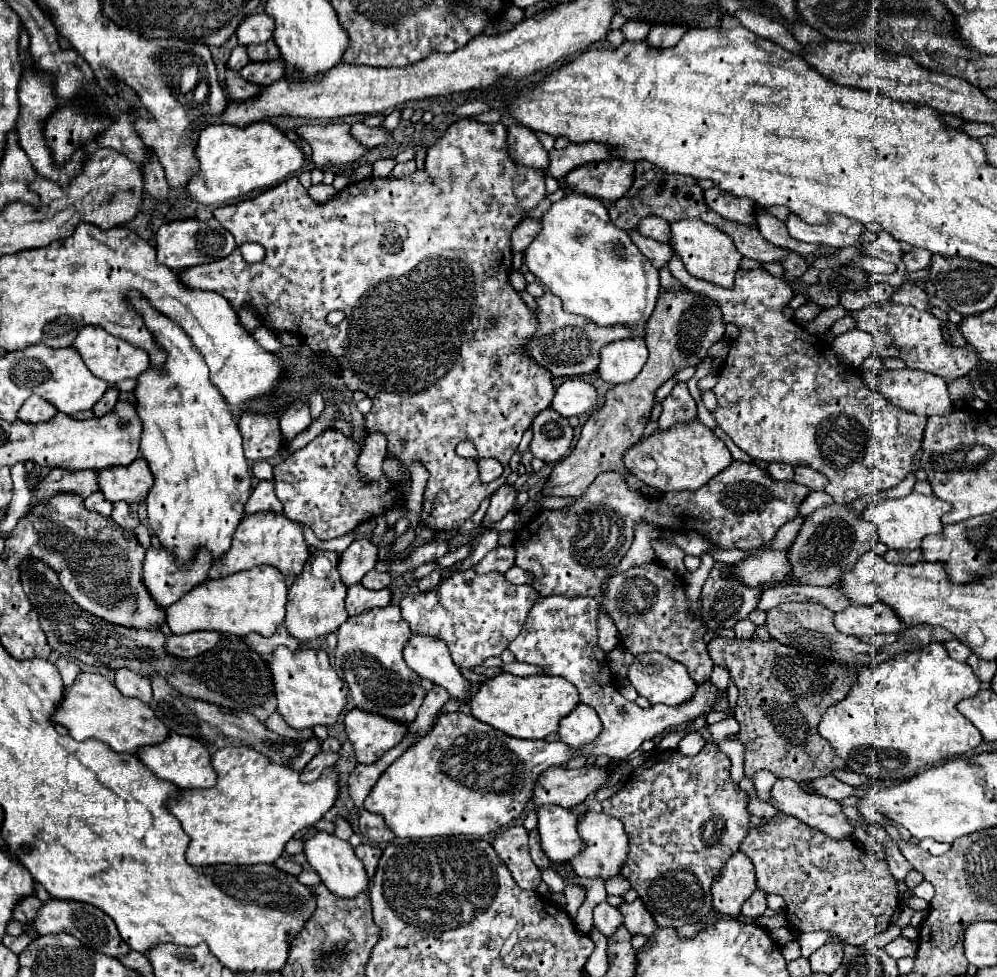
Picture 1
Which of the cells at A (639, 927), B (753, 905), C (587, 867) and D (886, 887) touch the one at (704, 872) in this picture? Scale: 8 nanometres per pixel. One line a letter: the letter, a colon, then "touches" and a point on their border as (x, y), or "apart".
A: touches (649, 912)
B: apart
C: touches (626, 835)
D: touches (744, 837)

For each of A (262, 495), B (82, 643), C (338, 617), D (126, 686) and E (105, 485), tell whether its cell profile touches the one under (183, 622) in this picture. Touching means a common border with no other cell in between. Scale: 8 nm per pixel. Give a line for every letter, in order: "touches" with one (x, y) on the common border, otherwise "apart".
A: apart
B: touches (232, 635)
C: touches (286, 606)
D: apart
E: apart

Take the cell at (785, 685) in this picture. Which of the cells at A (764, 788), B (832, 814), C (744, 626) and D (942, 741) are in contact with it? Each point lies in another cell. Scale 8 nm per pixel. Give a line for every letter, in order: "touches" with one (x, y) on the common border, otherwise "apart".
A: touches (766, 771)
B: touches (795, 782)
C: touches (744, 639)
D: touches (822, 716)

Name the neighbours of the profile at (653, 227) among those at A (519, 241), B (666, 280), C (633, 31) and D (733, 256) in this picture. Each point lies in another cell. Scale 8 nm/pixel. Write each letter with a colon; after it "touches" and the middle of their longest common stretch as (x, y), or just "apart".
A: apart
B: apart
C: apart
D: touches (671, 232)

